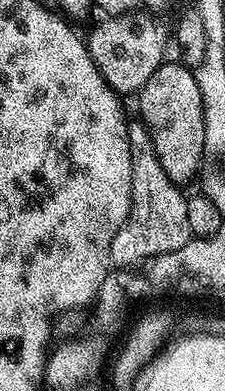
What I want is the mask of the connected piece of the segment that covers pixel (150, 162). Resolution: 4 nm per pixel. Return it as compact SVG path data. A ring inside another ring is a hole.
M133 119L129 123L129 138L133 152L131 167L131 207L123 227L115 235L109 252L110 262L114 266L130 265L136 267L149 257L158 257L164 253L183 247L191 239L187 227L186 194L182 186L167 179L159 159L153 150L153 135L148 128L140 125L140 120Z

